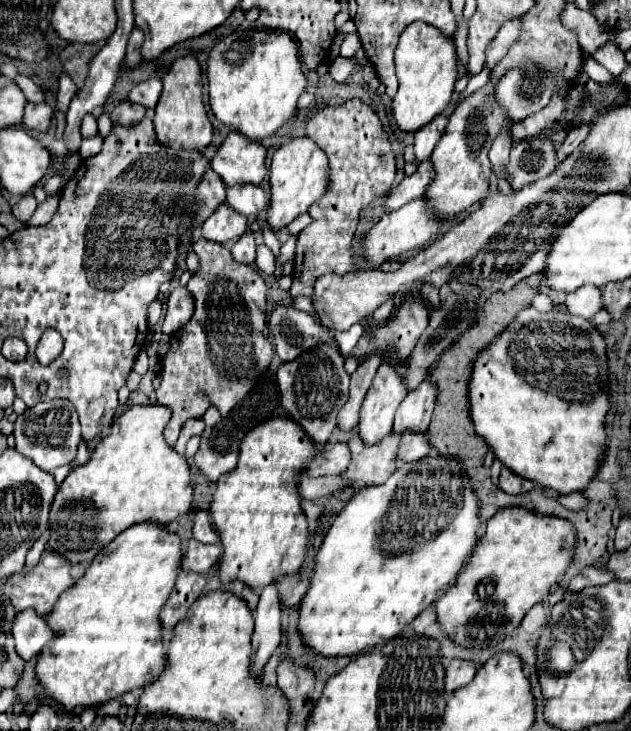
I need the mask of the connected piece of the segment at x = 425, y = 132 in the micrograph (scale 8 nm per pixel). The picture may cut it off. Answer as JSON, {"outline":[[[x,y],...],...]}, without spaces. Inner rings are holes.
{"outline":[[[435,116],[429,124],[425,124],[419,132],[415,132],[415,156],[417,160],[429,160],[435,144],[439,142],[439,138],[443,136],[447,126],[447,116]]]}

